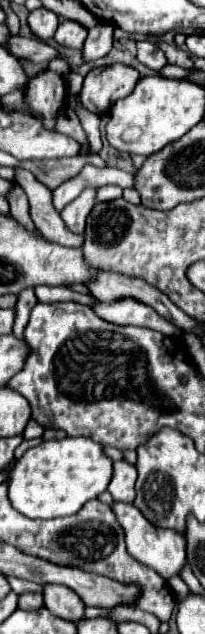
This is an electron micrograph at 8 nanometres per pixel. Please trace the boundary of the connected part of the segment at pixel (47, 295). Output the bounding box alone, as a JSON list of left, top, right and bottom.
[35,285,98,306]

